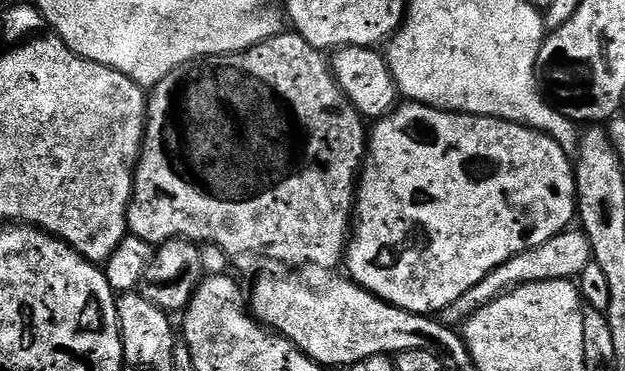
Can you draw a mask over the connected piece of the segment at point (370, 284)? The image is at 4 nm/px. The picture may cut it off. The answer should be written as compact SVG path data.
M413 101L395 106L389 114L375 122L368 139L368 150L356 187L356 198L352 208L352 234L344 256L344 265L351 273L353 282L370 291L386 303L411 311L417 315L430 315L458 303L470 290L478 289L481 283L499 268L505 268L510 260L533 247L544 245L566 231L575 222L578 209L578 191L575 183L575 168L568 156L567 148L561 147L555 139L542 131L534 131L523 123L507 119L493 119L487 115L464 115L453 111L440 111L437 107L426 107Z

